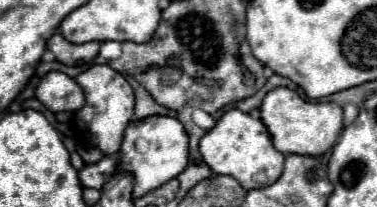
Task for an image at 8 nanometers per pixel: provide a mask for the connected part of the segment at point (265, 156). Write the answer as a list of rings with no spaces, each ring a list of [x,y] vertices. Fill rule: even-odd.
[[[229,109],[217,125],[207,131],[201,137],[199,151],[205,157],[205,163],[213,169],[217,175],[229,175],[239,181],[241,187],[259,189],[265,185],[275,183],[283,173],[283,155],[275,151],[271,143],[271,135],[261,119],[251,117],[249,113],[243,113],[239,109]]]

